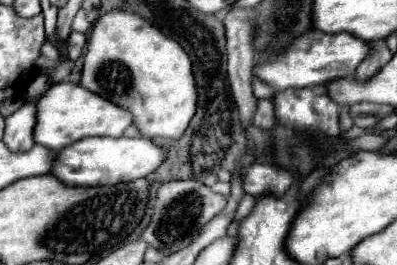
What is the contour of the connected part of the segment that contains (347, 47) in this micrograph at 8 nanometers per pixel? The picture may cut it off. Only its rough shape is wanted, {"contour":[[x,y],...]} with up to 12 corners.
{"contour":[[312,28],[254,74],[276,90],[352,78],[372,44]]}

